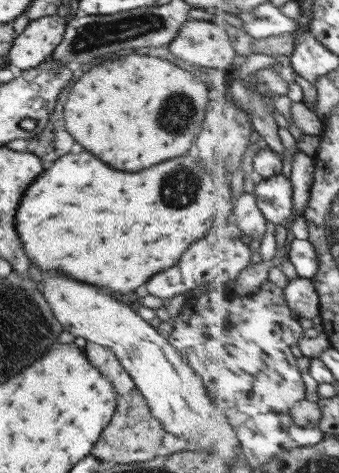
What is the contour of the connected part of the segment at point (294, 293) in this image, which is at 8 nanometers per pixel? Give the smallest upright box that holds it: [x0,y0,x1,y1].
[284,279,321,320]

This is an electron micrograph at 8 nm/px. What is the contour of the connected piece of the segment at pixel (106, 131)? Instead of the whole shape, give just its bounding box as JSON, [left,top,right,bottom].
[63,54,207,172]

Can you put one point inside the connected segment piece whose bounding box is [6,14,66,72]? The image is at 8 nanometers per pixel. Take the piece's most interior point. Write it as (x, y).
(34, 45)

